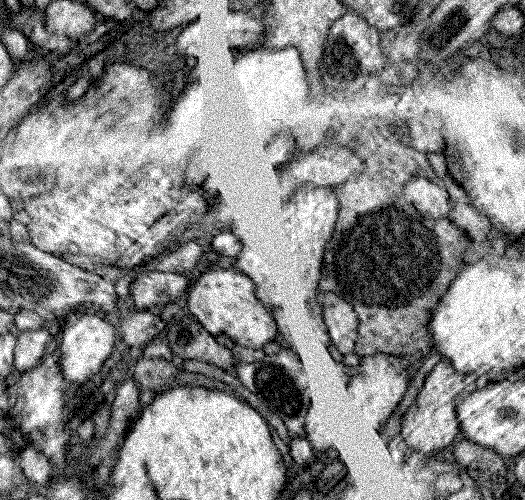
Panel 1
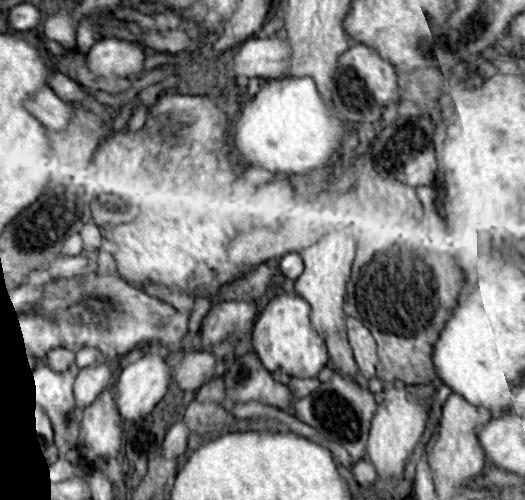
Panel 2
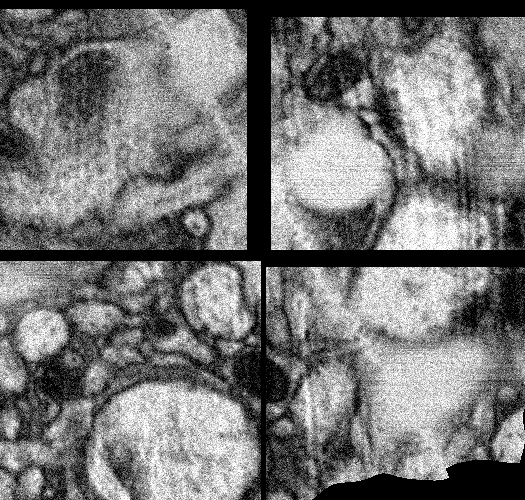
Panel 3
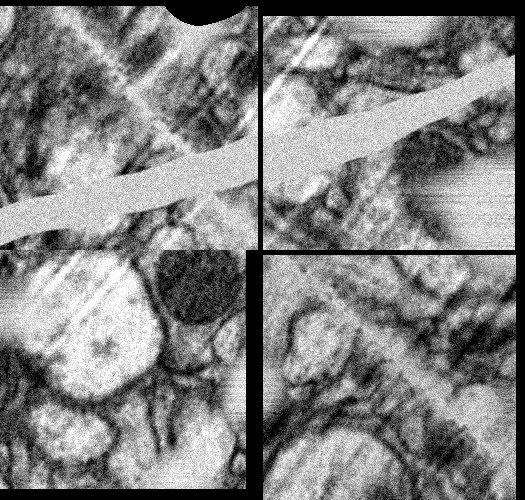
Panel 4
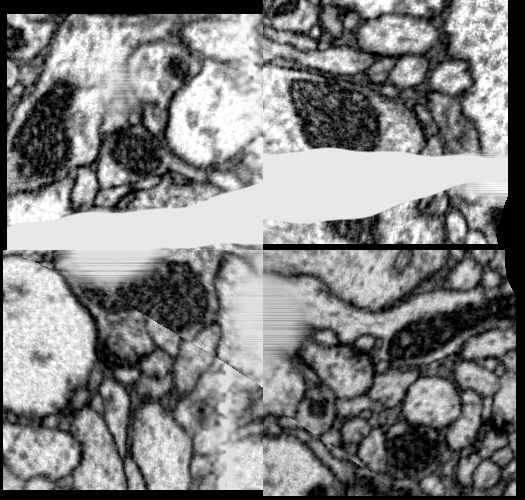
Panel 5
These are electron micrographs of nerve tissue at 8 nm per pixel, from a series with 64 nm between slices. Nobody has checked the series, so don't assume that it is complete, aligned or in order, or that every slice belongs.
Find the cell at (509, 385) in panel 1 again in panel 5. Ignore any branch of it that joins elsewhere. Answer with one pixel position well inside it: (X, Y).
(28, 452)

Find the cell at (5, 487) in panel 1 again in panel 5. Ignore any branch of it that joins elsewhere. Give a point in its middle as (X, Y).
(487, 474)

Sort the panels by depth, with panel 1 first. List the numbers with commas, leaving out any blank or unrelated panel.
1, 2, 3, 4, 5

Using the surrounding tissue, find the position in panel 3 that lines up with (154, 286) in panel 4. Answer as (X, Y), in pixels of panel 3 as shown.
(373, 223)

